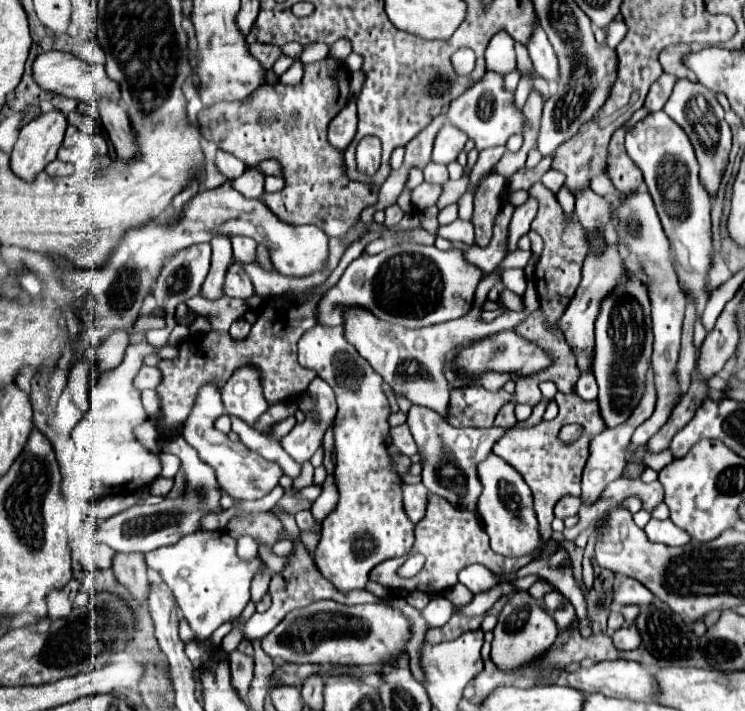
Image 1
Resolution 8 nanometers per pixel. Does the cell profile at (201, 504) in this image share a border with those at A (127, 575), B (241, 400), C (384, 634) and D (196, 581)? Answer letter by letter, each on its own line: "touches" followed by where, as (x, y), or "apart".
A: touches (129, 552)
B: apart
C: apart
D: touches (172, 544)

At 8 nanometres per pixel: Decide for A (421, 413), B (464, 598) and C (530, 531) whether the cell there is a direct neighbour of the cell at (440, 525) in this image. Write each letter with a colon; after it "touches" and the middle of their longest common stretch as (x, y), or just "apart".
A: touches (452, 503)
B: touches (449, 588)
C: touches (489, 542)

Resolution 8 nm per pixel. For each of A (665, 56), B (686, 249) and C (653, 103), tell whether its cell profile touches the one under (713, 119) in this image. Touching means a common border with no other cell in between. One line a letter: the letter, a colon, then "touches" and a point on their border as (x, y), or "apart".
A: touches (688, 79)
B: touches (693, 150)
C: touches (670, 94)

